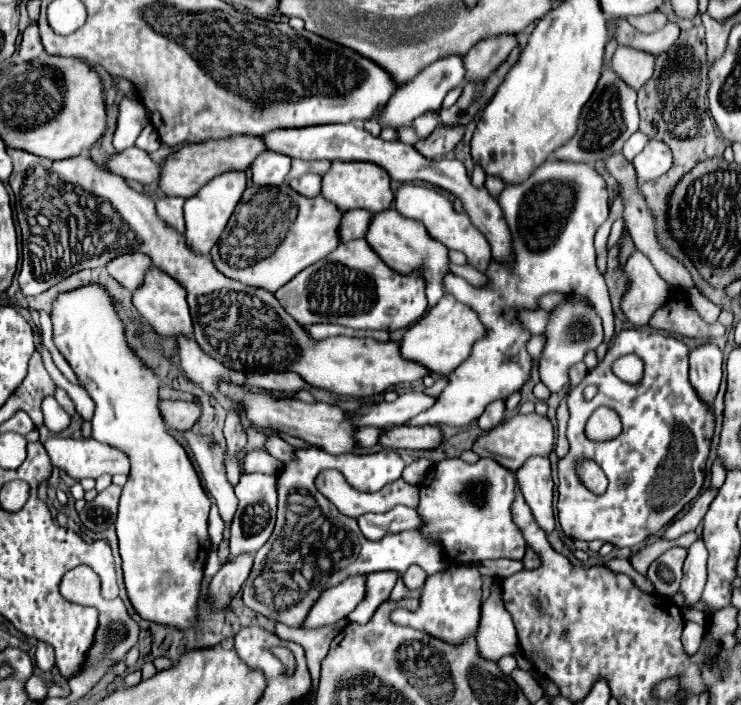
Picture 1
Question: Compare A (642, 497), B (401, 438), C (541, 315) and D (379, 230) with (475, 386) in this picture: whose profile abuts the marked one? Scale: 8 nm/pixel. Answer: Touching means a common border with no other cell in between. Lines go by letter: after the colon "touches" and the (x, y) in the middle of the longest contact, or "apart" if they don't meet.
A: touches (608, 347)
B: touches (425, 425)
C: touches (521, 322)
D: touches (444, 283)

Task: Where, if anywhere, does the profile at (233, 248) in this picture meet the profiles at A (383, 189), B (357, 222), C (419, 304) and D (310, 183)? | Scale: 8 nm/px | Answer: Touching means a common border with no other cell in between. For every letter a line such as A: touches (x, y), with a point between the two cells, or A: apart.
A: touches (333, 202)
B: touches (340, 227)
C: touches (307, 267)
D: touches (301, 193)

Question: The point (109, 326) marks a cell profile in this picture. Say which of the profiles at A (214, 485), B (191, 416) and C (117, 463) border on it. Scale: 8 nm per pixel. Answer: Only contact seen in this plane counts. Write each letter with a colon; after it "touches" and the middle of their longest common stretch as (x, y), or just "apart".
A: touches (202, 480)
B: touches (161, 414)
C: touches (115, 447)

